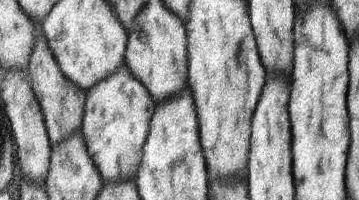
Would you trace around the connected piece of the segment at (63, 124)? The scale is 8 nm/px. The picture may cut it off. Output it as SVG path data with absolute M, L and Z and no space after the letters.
M35 24L38 31L38 43L35 46L34 53L30 59L29 79L34 87L35 97L38 97L42 107L50 142L53 147L58 146L73 136L77 131L81 131L86 114L86 96L87 92L77 87L61 71L58 61L51 53L47 38L44 36L42 24Z

